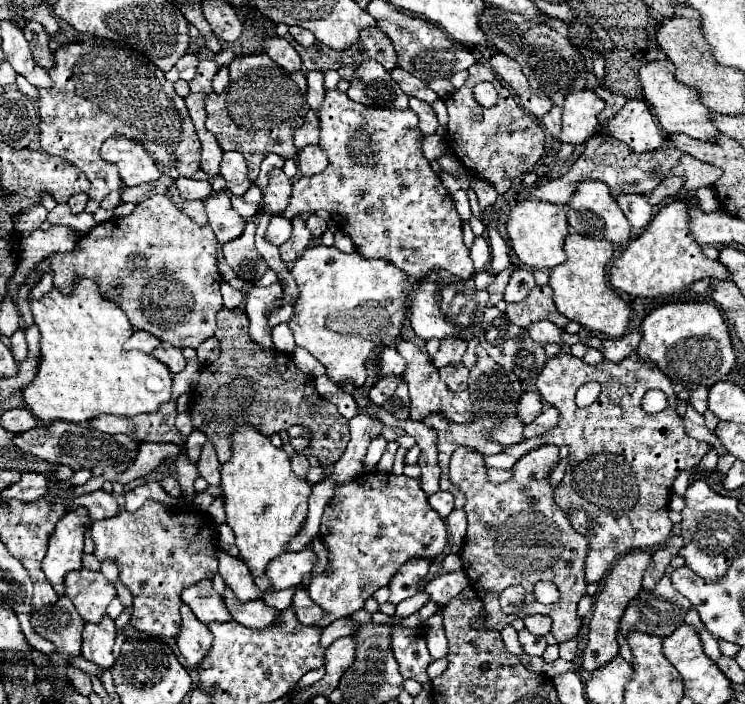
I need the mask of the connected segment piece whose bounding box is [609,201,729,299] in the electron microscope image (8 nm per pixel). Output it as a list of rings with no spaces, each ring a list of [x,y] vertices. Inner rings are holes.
[[[681,201],[665,205],[645,227],[645,231],[623,249],[609,271],[609,281],[617,291],[649,299],[673,295],[705,277],[729,279],[729,271],[719,261],[707,259],[697,241],[693,241],[693,235],[689,233],[689,215],[685,203]]]

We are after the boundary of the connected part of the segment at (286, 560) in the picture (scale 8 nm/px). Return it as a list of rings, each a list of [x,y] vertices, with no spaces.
[[[307,545],[299,553],[281,553],[281,557],[275,557],[269,561],[265,573],[269,577],[269,583],[275,591],[295,587],[301,583],[303,575],[313,571],[317,557],[311,551],[311,545]]]

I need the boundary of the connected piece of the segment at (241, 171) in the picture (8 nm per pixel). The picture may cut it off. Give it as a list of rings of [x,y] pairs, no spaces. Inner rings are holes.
[[[237,151],[223,153],[219,175],[227,181],[229,193],[237,195],[237,197],[241,197],[251,185],[251,181],[247,179],[247,163],[241,157],[241,153],[237,153]]]

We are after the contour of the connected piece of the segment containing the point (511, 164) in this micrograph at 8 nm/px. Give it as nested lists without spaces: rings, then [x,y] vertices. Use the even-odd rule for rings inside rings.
[[[475,63],[469,69],[469,79],[461,89],[457,89],[447,101],[449,111],[449,125],[447,125],[447,139],[451,141],[453,153],[457,159],[467,167],[467,171],[487,179],[493,183],[499,195],[503,195],[515,177],[531,171],[531,167],[541,159],[545,149],[545,133],[543,127],[533,119],[533,115],[527,115],[523,107],[515,101],[509,89],[501,85],[501,81],[495,79],[493,71],[481,63]],[[479,81],[491,81],[499,93],[499,101],[495,107],[485,109],[479,107],[473,99],[473,89]]]

